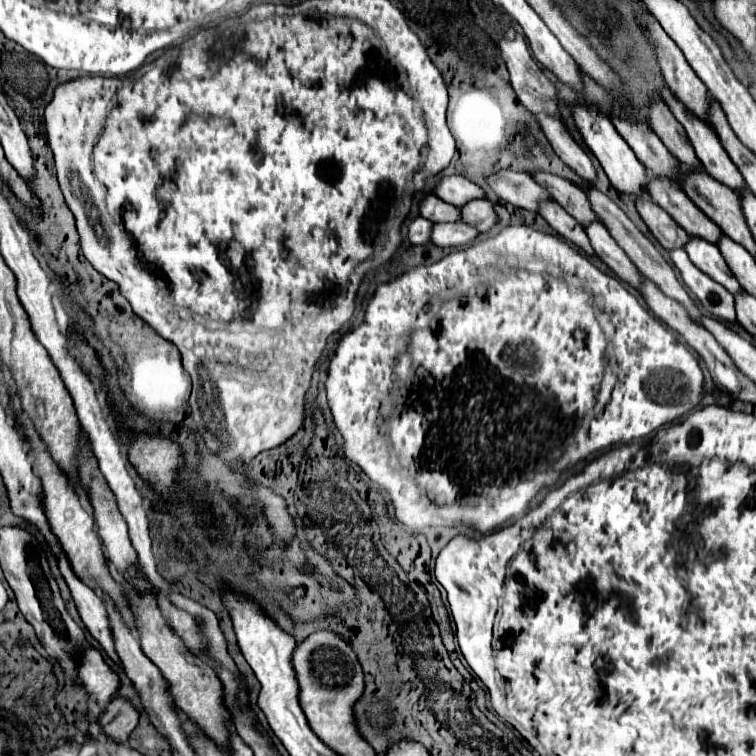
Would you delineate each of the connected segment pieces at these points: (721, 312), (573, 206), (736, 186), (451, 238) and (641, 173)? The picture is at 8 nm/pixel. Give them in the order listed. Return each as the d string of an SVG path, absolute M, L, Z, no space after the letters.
M670 250L670 258L674 266L680 270L680 276L684 284L690 288L690 292L696 296L700 306L706 310L706 314L720 318L724 322L736 322L736 312L734 312L734 296L708 278L704 272L700 272L688 258L684 250Z
M546 172L534 174L534 180L540 186L544 186L552 194L552 198L564 210L568 210L568 214L574 216L582 226L584 226L584 222L600 222L600 218L596 218L596 212L592 210L592 204L588 202L588 196L578 186L570 184L568 180L560 178L560 176L546 174Z
M664 88L662 94L664 94L664 100L666 100L668 108L672 110L672 114L678 118L678 122L682 122L704 170L708 174L712 174L712 178L716 178L718 182L724 182L724 186L736 190L738 194L740 194L740 190L746 190L746 182L744 182L740 170L730 160L730 156L726 154L726 150L720 144L718 136L712 132L712 128L708 128L698 118L688 116L688 110L684 106L680 106L680 102L676 102L676 98L672 98L672 92L668 88Z
M452 222L452 224L434 224L432 230L432 242L436 246L448 246L448 248L460 248L470 244L480 232L464 222Z
M582 106L572 108L574 110L574 120L584 136L584 142L588 144L588 148L592 150L592 154L600 160L606 176L610 178L610 184L622 192L622 194L630 194L630 196L646 196L646 186L648 186L648 170L642 166L642 162L636 158L636 154L632 154L632 148L624 142L624 138L620 138L620 134L616 132L614 124L602 116L598 110L588 110Z

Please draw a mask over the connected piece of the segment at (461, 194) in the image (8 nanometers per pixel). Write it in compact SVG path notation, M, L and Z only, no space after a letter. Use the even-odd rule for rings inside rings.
M446 176L440 180L440 184L436 186L434 194L438 198L442 198L444 202L450 202L454 206L464 206L464 202L476 200L476 198L486 198L484 188L480 188L478 184L470 182L464 176Z

